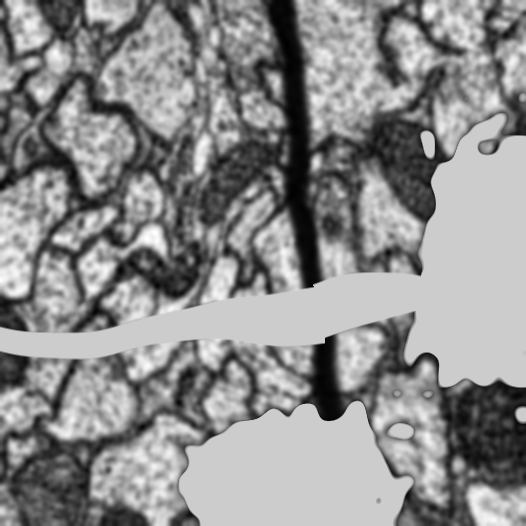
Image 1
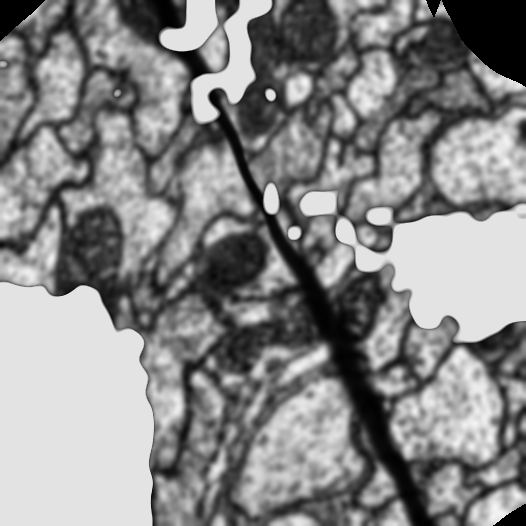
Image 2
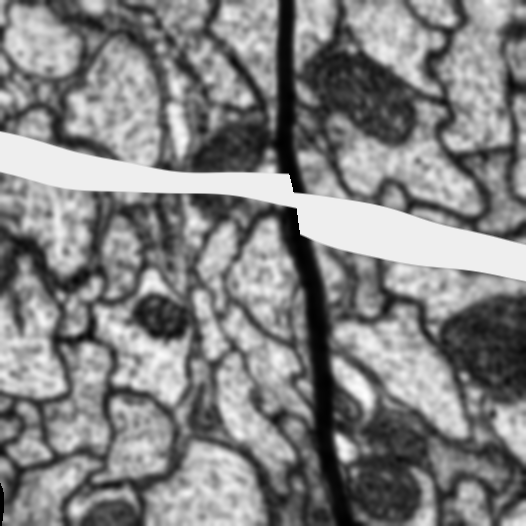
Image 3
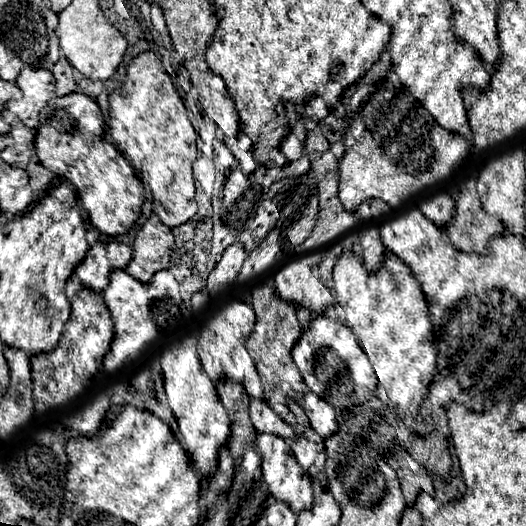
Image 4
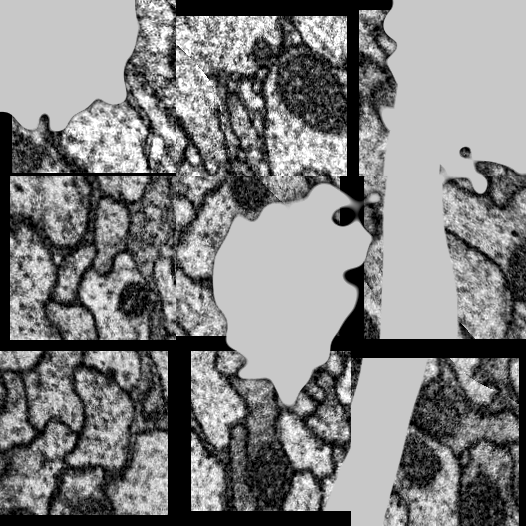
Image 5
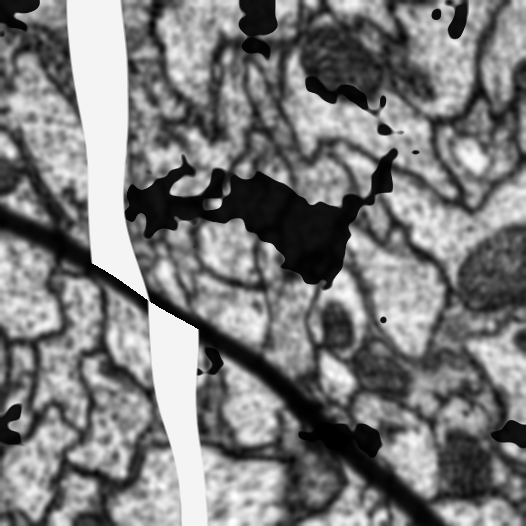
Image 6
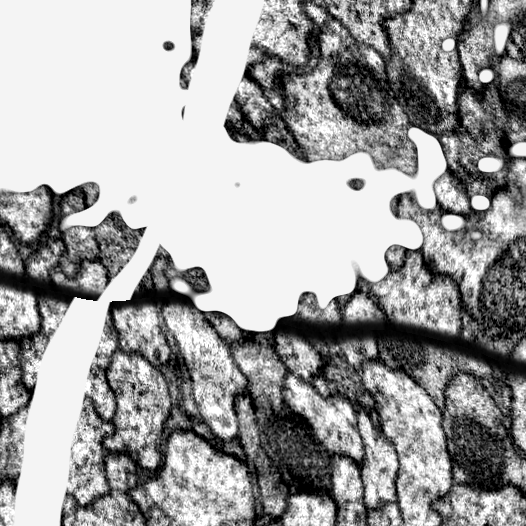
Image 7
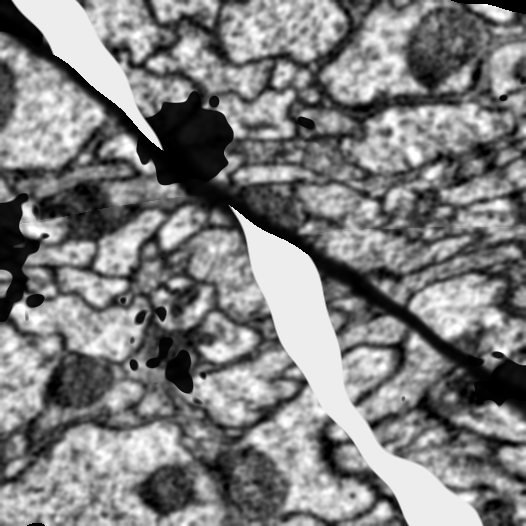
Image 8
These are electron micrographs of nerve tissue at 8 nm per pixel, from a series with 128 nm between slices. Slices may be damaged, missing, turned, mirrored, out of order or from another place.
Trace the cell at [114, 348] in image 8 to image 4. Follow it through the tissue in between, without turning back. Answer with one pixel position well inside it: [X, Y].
[365, 487]

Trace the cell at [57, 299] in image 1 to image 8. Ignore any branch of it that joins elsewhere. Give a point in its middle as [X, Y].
[196, 54]

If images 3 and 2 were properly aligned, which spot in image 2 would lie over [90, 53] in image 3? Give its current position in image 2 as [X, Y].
[264, 519]

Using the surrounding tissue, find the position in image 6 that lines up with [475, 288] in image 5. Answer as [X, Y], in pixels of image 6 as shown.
[414, 302]

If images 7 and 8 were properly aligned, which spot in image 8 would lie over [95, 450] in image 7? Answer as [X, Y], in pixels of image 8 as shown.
[112, 38]

